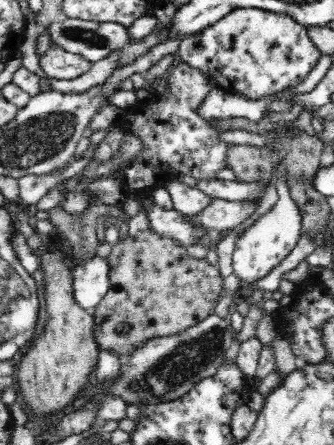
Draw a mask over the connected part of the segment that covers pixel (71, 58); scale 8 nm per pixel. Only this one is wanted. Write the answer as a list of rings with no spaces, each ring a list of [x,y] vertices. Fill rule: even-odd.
[[[52,42],[45,56],[39,57],[39,64],[45,74],[56,80],[72,80],[91,69],[90,61],[78,54],[64,51]]]

